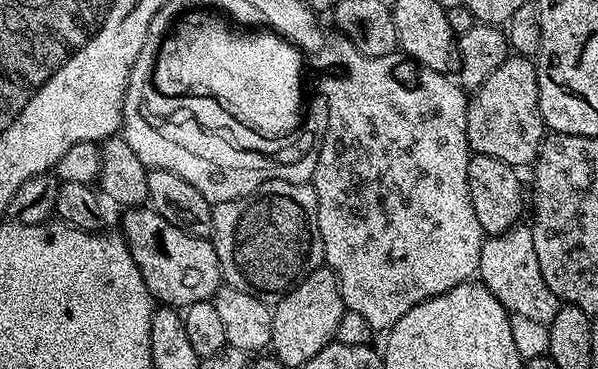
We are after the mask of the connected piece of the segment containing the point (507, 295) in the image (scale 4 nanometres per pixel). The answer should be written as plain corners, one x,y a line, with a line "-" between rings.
517,224
516,228
489,236
480,252
478,270
480,284
492,292
494,299
502,303
512,317
534,319
534,323
548,325
558,315
562,302
546,287
542,279
542,267
538,267
538,254
534,252
534,235
527,224

